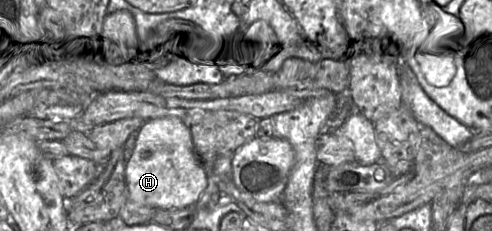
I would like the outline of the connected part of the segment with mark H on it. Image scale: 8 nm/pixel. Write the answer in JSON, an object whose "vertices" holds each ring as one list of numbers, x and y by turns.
{"vertices":[[176,117,145,121,125,169,126,198,156,210,196,205,208,186,206,171,194,150,190,129]]}

